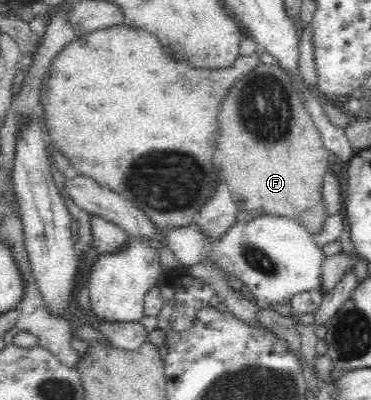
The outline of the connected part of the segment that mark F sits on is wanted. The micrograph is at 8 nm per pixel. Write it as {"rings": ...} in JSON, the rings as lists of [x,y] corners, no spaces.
{"rings":[[[257,65],[227,89],[218,105],[216,120],[219,127],[216,156],[237,208],[241,212],[279,215],[297,221],[311,235],[323,229],[321,226],[328,216],[322,202],[322,182],[333,157],[325,148],[323,138],[294,90],[288,74],[274,65]]]}

